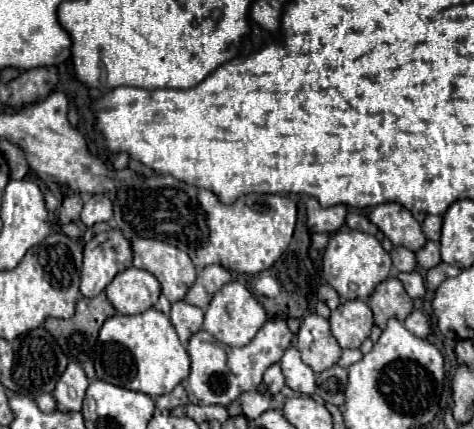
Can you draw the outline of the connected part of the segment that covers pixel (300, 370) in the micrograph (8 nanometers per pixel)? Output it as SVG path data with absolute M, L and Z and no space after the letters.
M287 348L281 358L281 370L285 376L285 382L291 390L297 394L313 394L315 392L315 374L313 370L301 360L301 354L297 348Z

